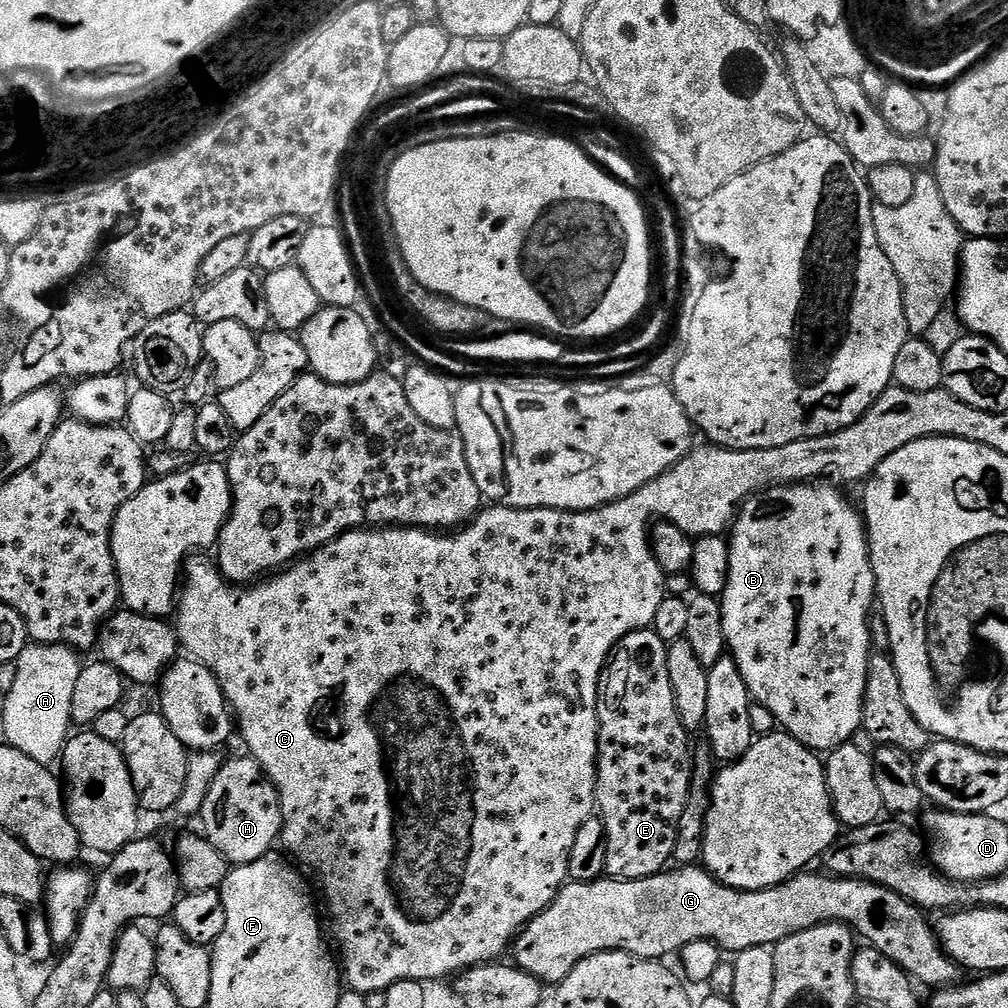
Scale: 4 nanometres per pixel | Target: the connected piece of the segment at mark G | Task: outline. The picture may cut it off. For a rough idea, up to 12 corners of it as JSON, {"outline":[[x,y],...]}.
{"outline":[[700,866],[568,882],[514,963],[555,986],[587,956],[660,962],[839,922],[921,985],[960,966],[894,890],[808,870],[761,892]]}

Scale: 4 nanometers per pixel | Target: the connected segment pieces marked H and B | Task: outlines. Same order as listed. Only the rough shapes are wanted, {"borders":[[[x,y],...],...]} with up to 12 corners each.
{"borders":[[[225,759],[199,815],[232,866],[258,862],[284,828],[256,760]],[[832,482],[748,497],[727,651],[817,754],[864,722],[876,575]]]}

